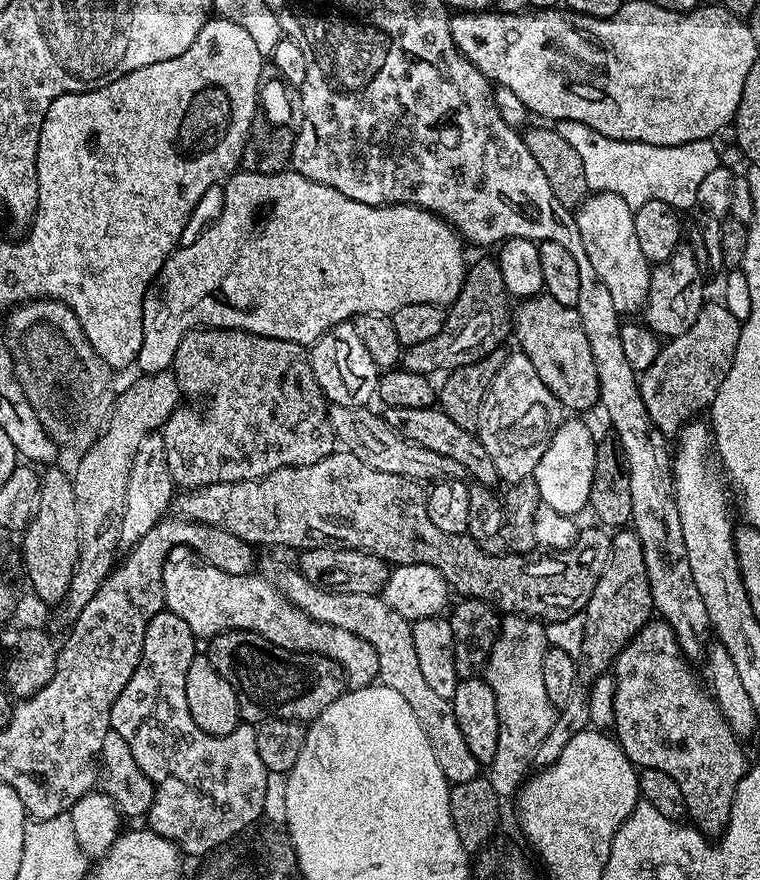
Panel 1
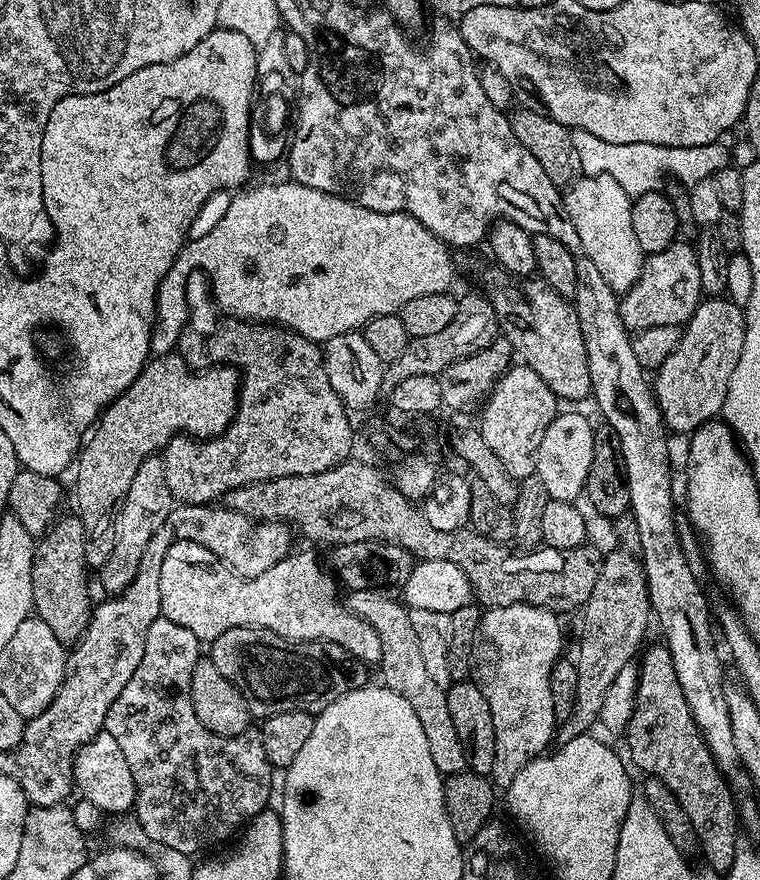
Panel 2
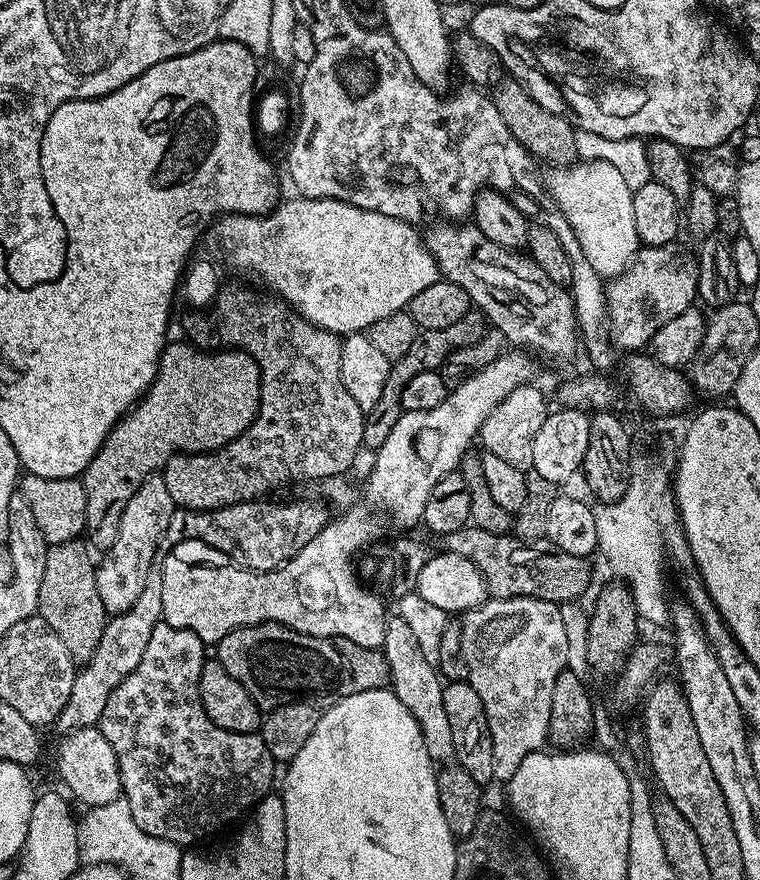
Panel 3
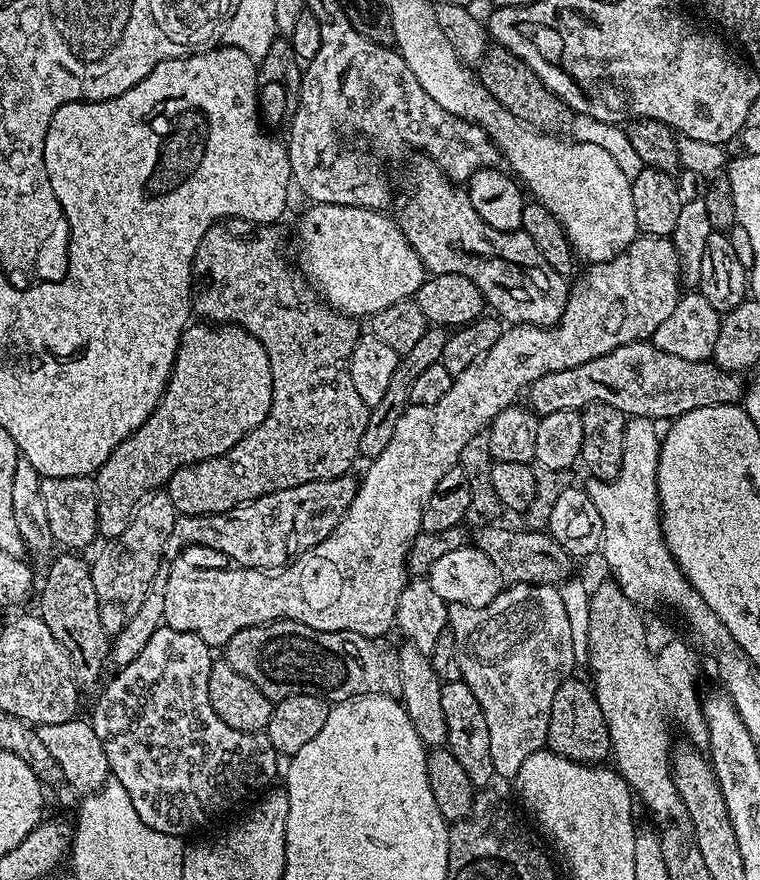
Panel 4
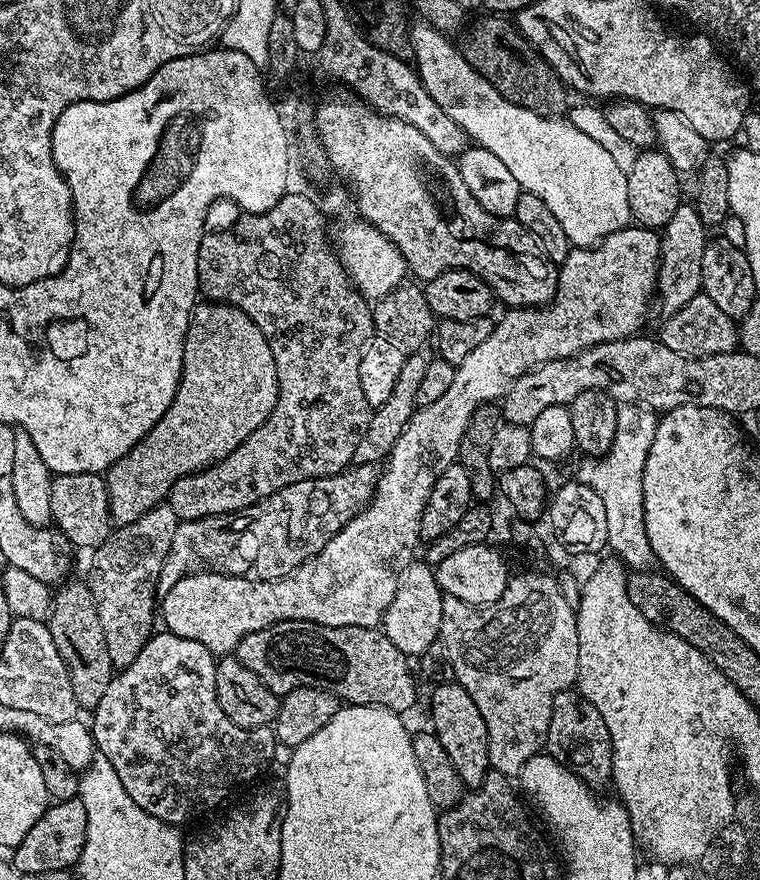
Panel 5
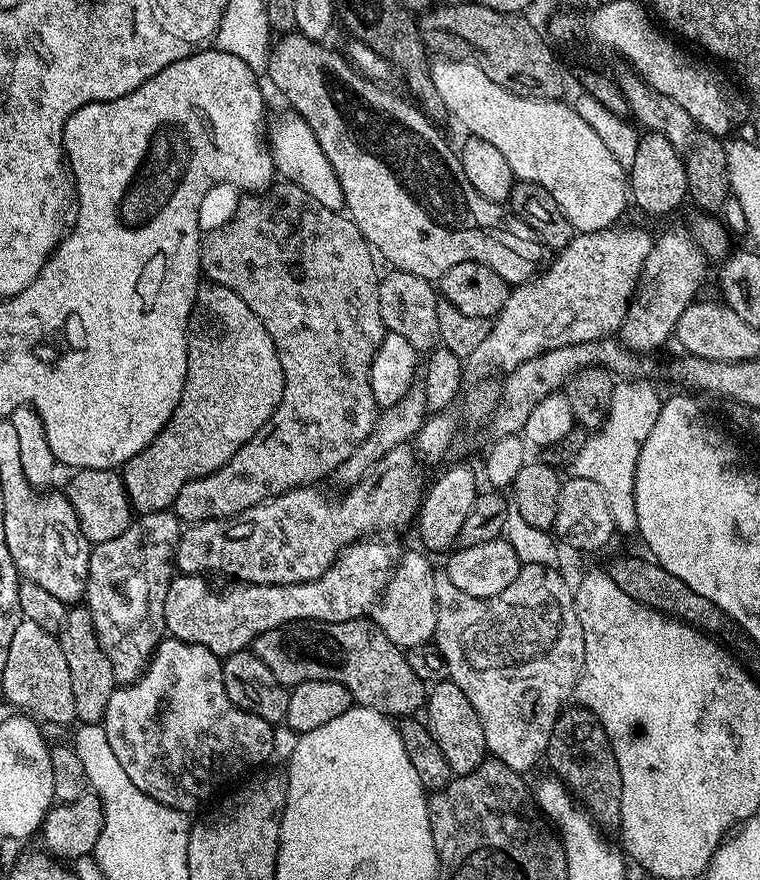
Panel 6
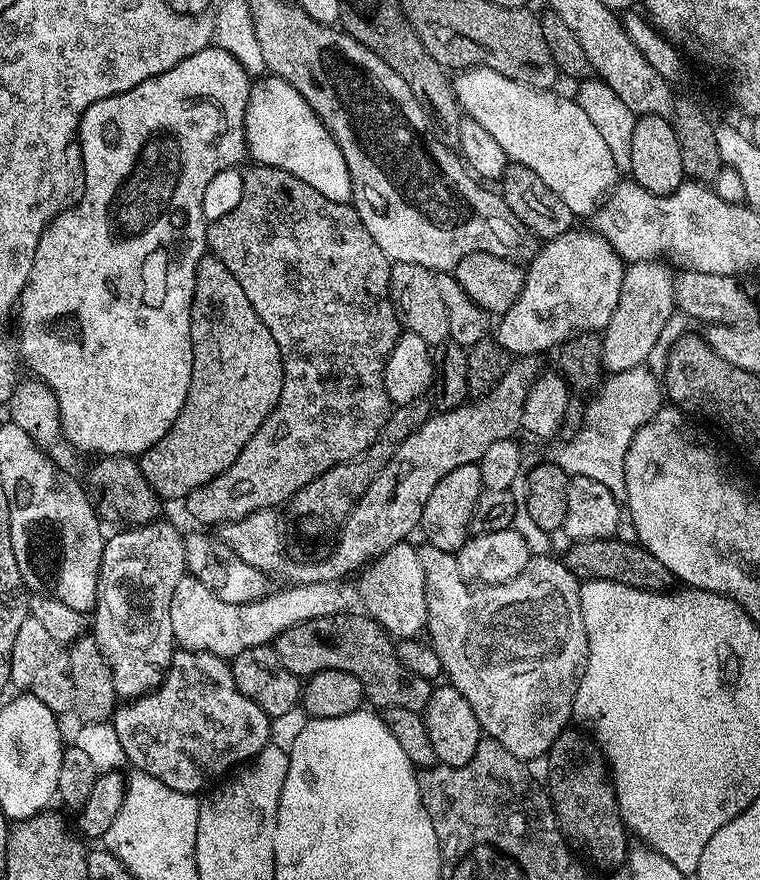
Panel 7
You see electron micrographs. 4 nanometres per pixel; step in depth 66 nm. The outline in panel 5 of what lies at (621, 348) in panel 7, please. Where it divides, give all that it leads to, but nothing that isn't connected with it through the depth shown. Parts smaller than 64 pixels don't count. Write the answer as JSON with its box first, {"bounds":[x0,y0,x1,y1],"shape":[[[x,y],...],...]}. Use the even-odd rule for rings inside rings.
{"bounds":[656,202,706,314],"shape":[[[682,202],[678,210],[674,210],[674,218],[665,224],[660,238],[660,272],[656,276],[656,292],[658,304],[671,314],[682,310],[690,298],[701,295],[702,289],[702,254],[706,243],[706,225],[698,218],[695,203]]]}

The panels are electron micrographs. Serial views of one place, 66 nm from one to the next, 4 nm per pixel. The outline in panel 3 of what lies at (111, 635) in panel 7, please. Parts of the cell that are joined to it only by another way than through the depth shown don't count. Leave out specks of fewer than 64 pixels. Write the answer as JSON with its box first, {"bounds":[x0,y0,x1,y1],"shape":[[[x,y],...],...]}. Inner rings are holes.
{"bounds":[95,475,177,615],"shape":[[[163,475],[148,476],[142,486],[126,502],[122,510],[122,518],[118,526],[118,538],[114,538],[114,546],[110,546],[99,557],[96,564],[95,582],[98,596],[102,599],[103,608],[107,615],[128,612],[130,606],[138,600],[146,584],[150,570],[157,563],[156,543],[163,541],[166,530],[170,526],[170,518],[177,510],[174,498],[170,498],[170,490],[166,490]]]}

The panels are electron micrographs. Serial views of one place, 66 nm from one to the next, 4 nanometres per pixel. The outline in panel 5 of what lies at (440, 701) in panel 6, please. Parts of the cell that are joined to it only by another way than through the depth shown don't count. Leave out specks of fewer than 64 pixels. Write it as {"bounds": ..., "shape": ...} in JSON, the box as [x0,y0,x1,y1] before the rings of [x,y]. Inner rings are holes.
{"bounds":[430,682,490,789],"shape":[[[449,682],[433,690],[430,728],[435,732],[438,742],[442,742],[442,750],[446,750],[450,762],[454,762],[454,770],[458,770],[458,778],[462,778],[465,789],[477,788],[490,771],[488,735],[478,705],[474,703],[474,698],[470,698],[470,694],[466,694],[461,684]]]}

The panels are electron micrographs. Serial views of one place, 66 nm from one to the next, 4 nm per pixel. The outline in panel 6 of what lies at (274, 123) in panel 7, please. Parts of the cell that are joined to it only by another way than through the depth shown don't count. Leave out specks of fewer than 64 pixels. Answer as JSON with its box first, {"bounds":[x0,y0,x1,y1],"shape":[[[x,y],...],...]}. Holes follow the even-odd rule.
{"bounds":[270,114,344,212],"shape":[[[288,114],[285,120],[280,120],[272,128],[272,140],[270,136],[270,151],[272,153],[272,167],[280,172],[287,183],[298,186],[314,198],[314,202],[322,202],[330,210],[340,212],[344,208],[344,195],[342,186],[326,158],[322,154],[322,146],[314,138],[314,130],[300,116]]]}

